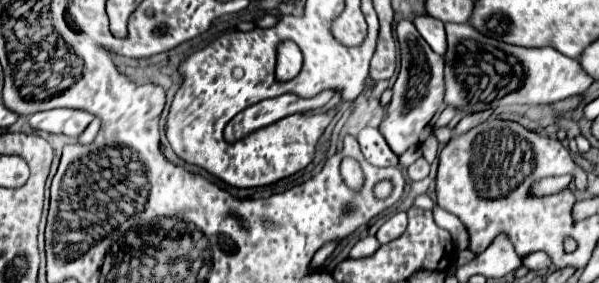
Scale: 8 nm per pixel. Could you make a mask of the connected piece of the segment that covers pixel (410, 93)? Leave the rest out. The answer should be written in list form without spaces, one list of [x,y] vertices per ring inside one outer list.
[[[400,21],[396,27],[396,35],[402,49],[402,67],[398,79],[392,87],[394,95],[388,107],[386,119],[380,123],[380,133],[396,155],[402,155],[408,147],[420,145],[428,131],[430,119],[436,115],[444,101],[444,59],[438,57],[426,41],[422,41],[412,21]]]

